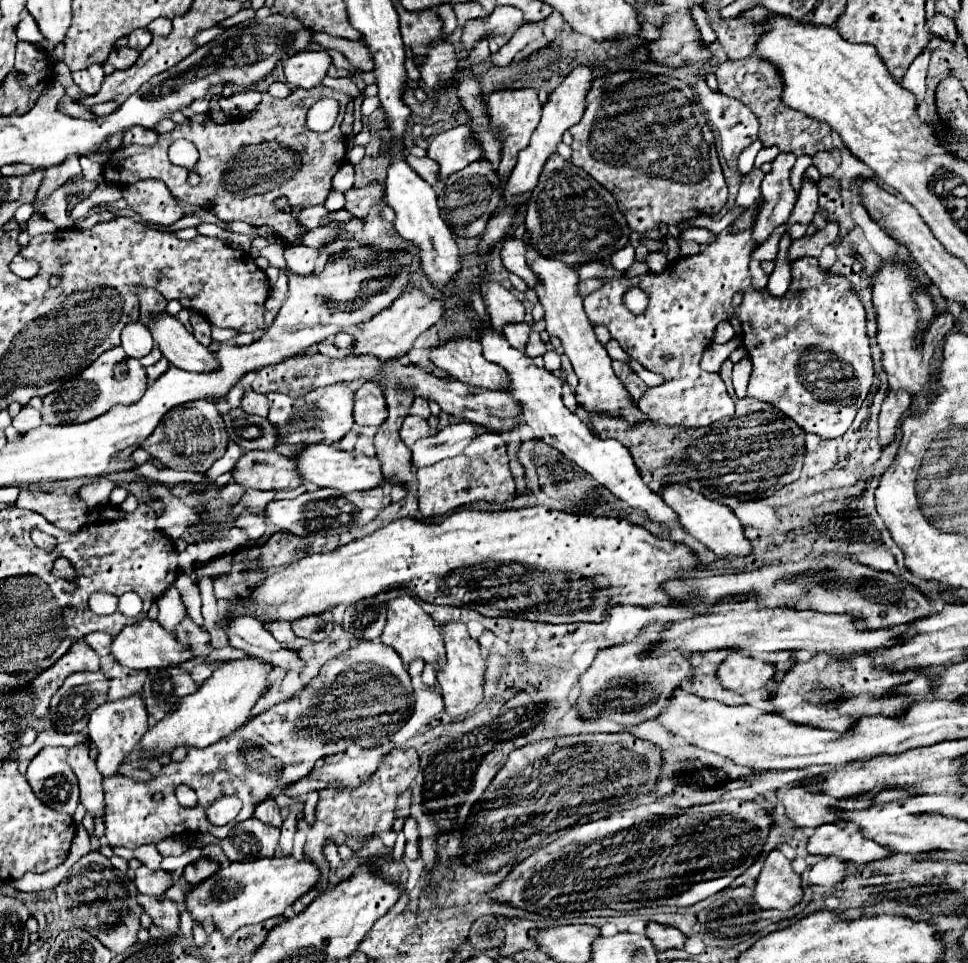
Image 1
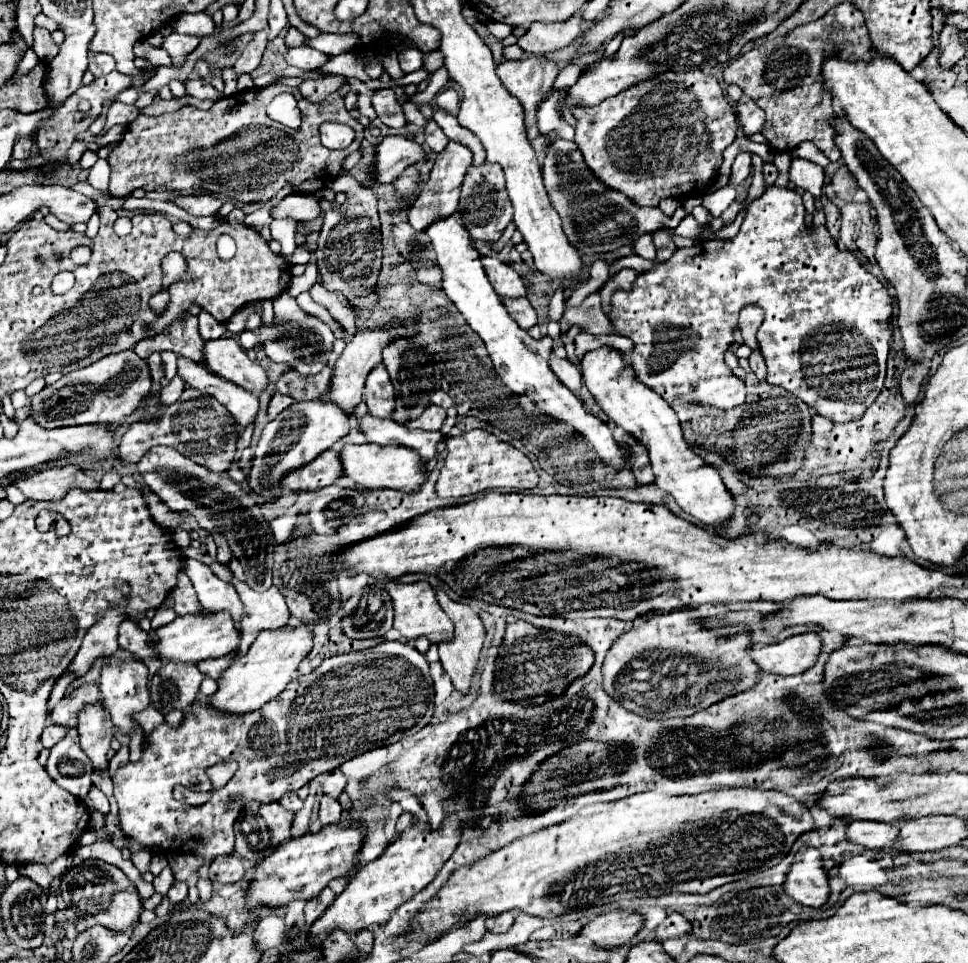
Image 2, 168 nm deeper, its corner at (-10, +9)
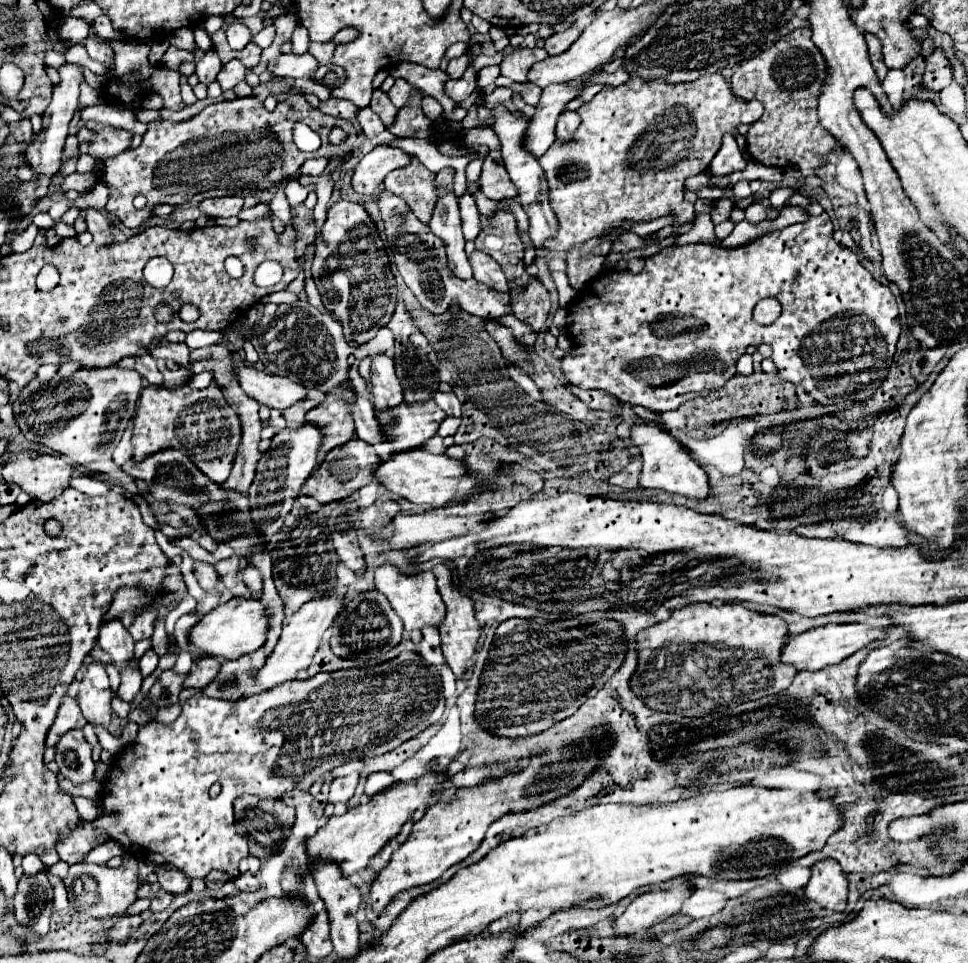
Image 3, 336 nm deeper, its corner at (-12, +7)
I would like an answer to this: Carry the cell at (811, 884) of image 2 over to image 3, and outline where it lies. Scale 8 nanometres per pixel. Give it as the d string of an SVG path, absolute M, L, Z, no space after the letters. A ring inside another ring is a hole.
M824 859L812 867L810 883L804 889L806 897L830 911L844 911L848 903L848 879L838 861Z

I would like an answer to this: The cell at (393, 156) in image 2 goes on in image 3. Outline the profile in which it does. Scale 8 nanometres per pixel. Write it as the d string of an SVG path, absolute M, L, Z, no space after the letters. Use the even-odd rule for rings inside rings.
M388 145L374 147L368 155L362 157L362 161L354 167L352 175L352 189L362 195L376 195L382 189L384 177L400 167L406 167L410 163L410 155L402 149L394 149Z

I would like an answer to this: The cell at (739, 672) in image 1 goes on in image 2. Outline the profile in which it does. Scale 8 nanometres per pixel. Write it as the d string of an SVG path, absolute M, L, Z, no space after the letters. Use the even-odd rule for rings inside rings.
M800 633L772 645L754 645L750 655L764 673L798 675L814 665L822 641L812 633Z

